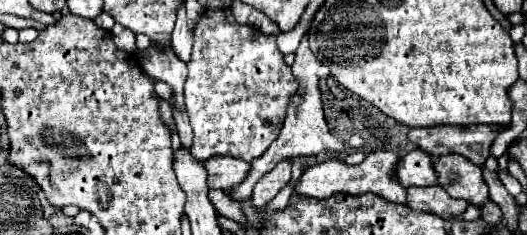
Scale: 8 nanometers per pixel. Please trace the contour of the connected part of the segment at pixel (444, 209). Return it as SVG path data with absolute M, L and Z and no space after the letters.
M431 185L427 189L407 187L407 199L407 207L437 213L443 219L449 219L453 217L453 213L463 213L467 209L467 201L449 197L439 185Z

